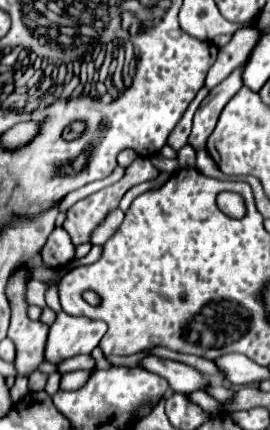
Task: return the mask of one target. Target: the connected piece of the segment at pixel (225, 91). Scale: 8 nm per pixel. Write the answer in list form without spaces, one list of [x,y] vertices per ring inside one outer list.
[[[242,63],[240,67],[236,67],[218,87],[214,87],[210,91],[210,95],[198,107],[198,111],[194,115],[192,133],[188,137],[188,145],[192,145],[196,151],[200,151],[200,149],[206,147],[208,135],[214,131],[220,111],[232,99],[232,95],[236,95],[242,89],[242,71],[244,71],[244,65],[246,63]]]

